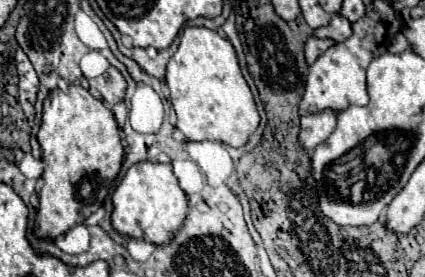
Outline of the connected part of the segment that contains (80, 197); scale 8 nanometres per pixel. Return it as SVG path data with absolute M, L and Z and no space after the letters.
M70 83L68 91L54 89L48 93L38 141L46 167L42 173L44 185L40 189L40 207L34 235L56 239L74 225L84 223L94 211L102 207L122 167L124 147L114 113L102 99L96 99L78 83Z

